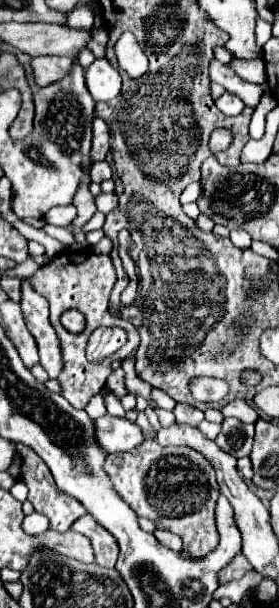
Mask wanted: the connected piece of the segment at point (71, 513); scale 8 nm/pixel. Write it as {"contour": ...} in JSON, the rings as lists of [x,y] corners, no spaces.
{"contour":[[[17,445],[17,453],[23,461],[21,481],[29,489],[27,499],[33,503],[35,511],[49,517],[49,529],[53,531],[71,529],[71,525],[87,513],[85,507],[77,499],[57,489],[49,467],[45,467],[45,463],[37,459],[37,453],[33,453],[25,445]]]}

